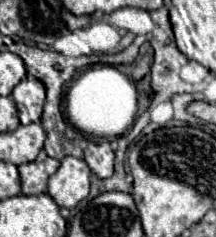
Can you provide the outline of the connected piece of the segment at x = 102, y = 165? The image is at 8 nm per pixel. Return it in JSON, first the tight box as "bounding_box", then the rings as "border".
{"bounding_box":[84,141,114,179],"border":[[[90,141],[88,147],[84,149],[84,161],[90,167],[90,171],[94,175],[98,175],[100,179],[112,177],[112,173],[114,173],[114,149],[112,149],[110,141],[102,141],[102,143]]]}

